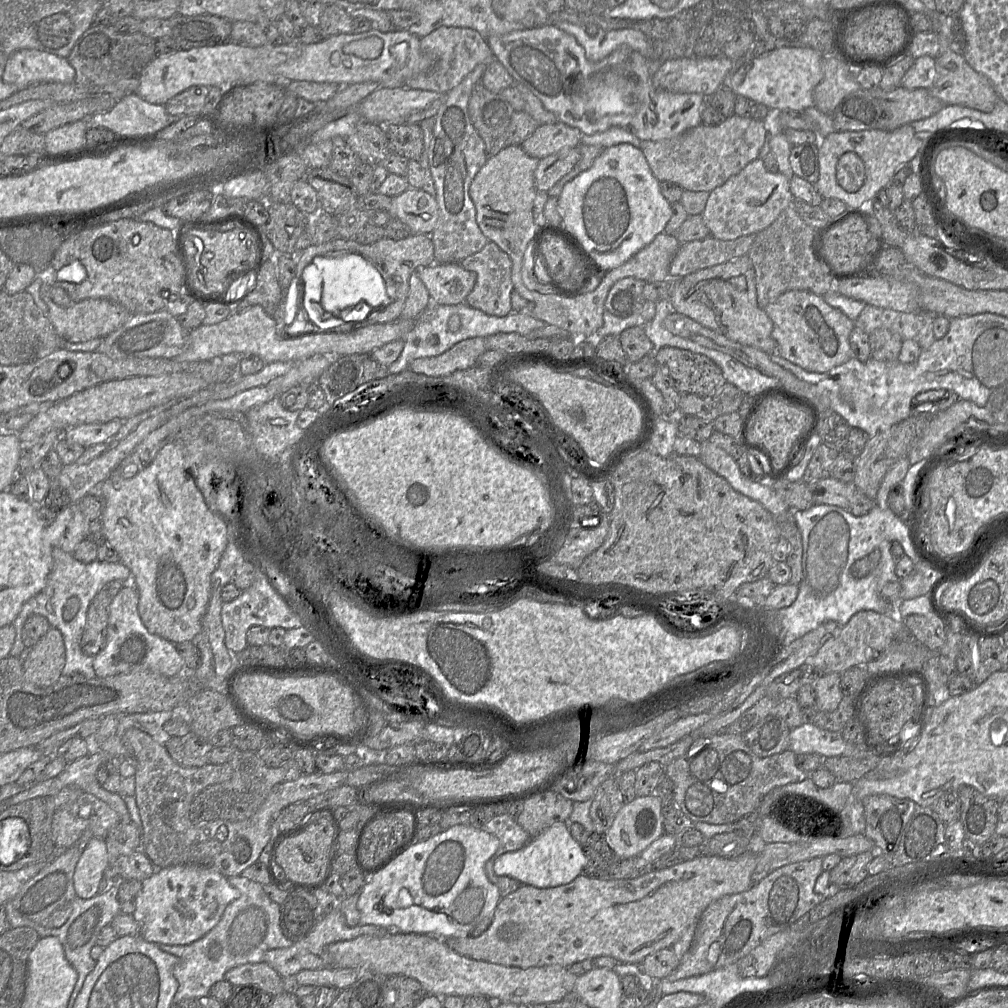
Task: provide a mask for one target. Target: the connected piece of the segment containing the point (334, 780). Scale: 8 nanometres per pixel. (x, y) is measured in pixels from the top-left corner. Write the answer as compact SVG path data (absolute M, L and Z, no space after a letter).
M130 728L126 731L124 736L122 737L122 742L126 746L128 750L128 754L133 756L136 761L137 761L137 770L135 772L135 799L137 803L137 807L139 810L141 822L142 822L142 835L141 835L141 850L147 855L147 857L150 859L150 861L153 863L154 867L156 869L161 869L161 868L166 868L166 867L172 867L172 866L177 866L177 865L197 865L201 866L204 868L212 869L214 871L219 872L225 877L231 877L231 876L239 876L242 871L244 871L246 868L254 864L255 862L258 861L259 856L264 849L264 847L269 843L273 833L274 833L274 821L278 814L288 805L296 803L296 802L303 802L311 798L316 798L316 796L334 789L336 787L339 787L343 784L346 783L346 778L348 777L348 770L339 770L333 773L325 774L321 773L318 771L315 771L312 774L301 774L297 779L287 781L287 782L282 782L279 784L276 784L264 800L264 802L260 805L258 810L249 818L241 821L228 821L228 820L222 820L222 819L217 819L217 820L212 820L208 821L205 823L195 823L193 824L190 821L190 818L193 818L193 813L195 810L199 810L199 806L196 805L197 800L193 801L195 796L202 791L204 788L211 786L213 784L218 784L221 782L228 781L233 774L233 769L230 765L229 762L222 763L222 764L212 764L212 763L207 763L201 767L183 767L179 765L167 752L165 745L162 745L155 741L151 735L149 735L147 732L144 732L138 728Z

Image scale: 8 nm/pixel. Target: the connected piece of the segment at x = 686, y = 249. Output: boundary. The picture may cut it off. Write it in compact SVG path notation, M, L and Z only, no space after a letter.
M756 234L735 240L720 240L707 236L681 244L669 265L669 276L682 278L695 271L722 264L748 253Z

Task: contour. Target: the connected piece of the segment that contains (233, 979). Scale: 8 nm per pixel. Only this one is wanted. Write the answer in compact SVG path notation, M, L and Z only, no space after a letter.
M266 962L236 966L226 972L224 979L234 987L252 986L272 996L284 992L283 978Z

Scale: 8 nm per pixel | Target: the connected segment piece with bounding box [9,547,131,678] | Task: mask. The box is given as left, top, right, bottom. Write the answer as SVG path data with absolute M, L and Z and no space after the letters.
M58 547L52 548L52 558L53 566L45 587L23 604L19 614L12 622L16 636L9 655L19 657L25 647L22 641L23 626L29 616L39 614L44 616L50 626L58 629L63 636L65 666L62 675L82 674L87 678L95 678L97 676L93 668L94 656L85 654L81 648L81 638L89 605L104 584L113 580L131 582L131 571L120 561L109 563L95 560L90 563L83 563L78 561L72 553L65 552Z

